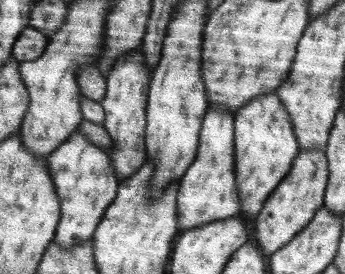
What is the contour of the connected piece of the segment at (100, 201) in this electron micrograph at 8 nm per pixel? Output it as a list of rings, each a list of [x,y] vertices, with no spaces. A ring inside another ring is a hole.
[[[79,127],[48,157],[49,174],[61,202],[61,219],[52,242],[73,248],[91,240],[95,235],[104,213],[119,195],[121,181],[116,177],[112,158],[100,146],[93,145]]]

